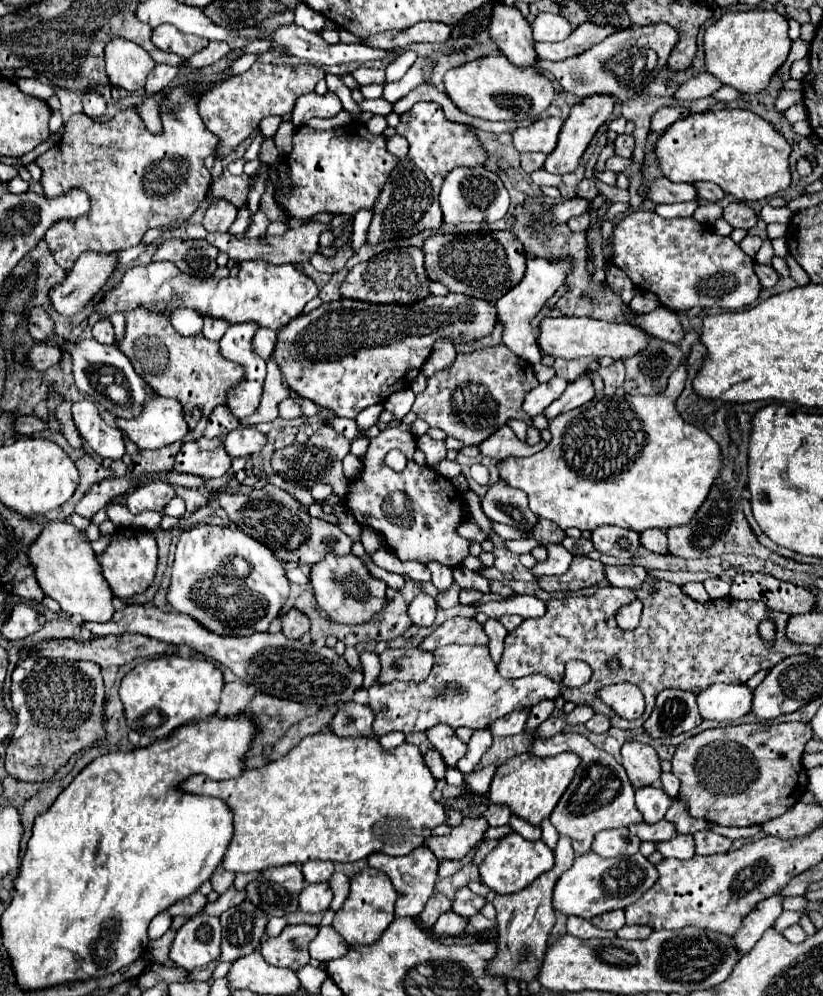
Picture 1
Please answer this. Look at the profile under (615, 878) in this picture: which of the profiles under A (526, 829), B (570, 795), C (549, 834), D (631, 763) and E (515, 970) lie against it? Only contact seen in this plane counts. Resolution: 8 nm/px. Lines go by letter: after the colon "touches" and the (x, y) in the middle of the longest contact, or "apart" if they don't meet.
A: apart
B: touches (583, 853)
C: apart
D: apart
E: touches (556, 882)

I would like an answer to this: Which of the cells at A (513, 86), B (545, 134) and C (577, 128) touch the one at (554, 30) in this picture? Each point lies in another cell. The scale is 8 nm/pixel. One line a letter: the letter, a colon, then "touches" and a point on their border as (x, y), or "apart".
A: apart
B: apart
C: apart

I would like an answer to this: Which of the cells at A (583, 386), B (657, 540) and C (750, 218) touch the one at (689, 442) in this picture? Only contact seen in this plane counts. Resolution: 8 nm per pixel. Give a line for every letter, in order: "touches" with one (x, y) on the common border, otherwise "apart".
A: touches (574, 408)
B: touches (652, 528)
C: apart

